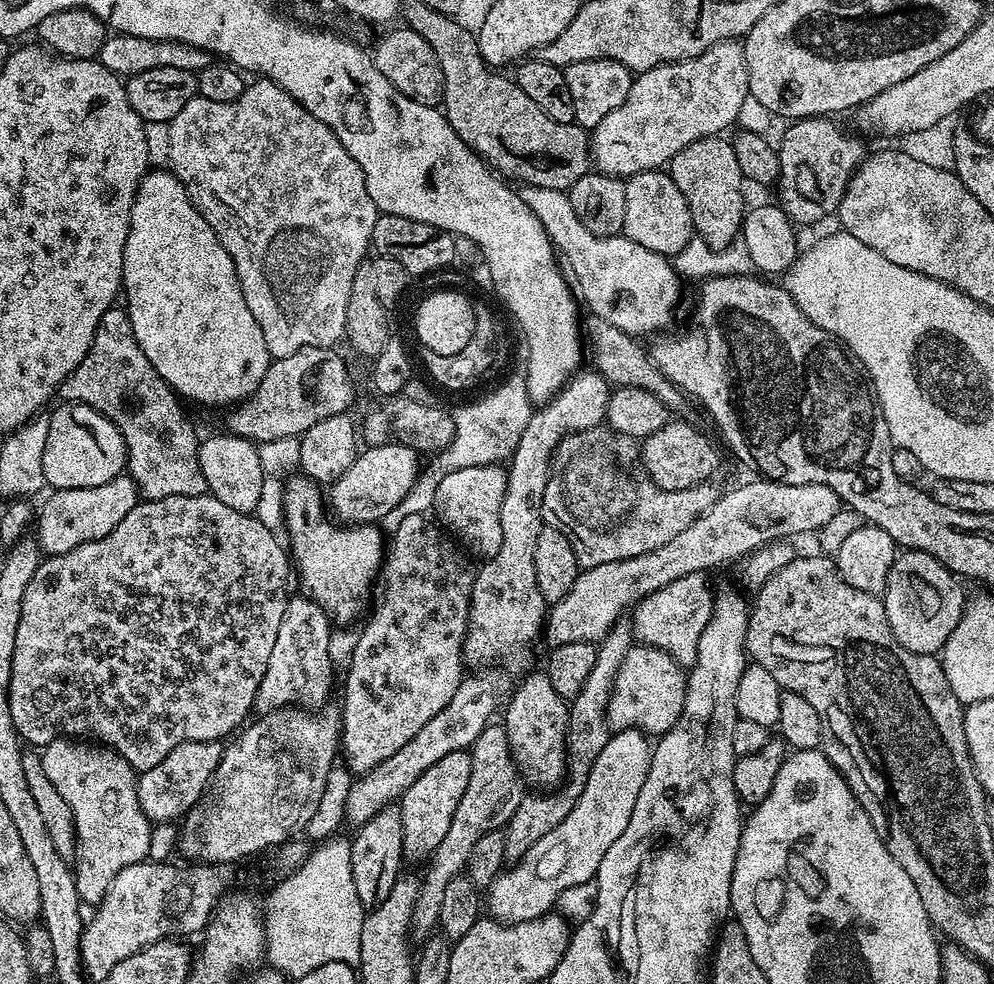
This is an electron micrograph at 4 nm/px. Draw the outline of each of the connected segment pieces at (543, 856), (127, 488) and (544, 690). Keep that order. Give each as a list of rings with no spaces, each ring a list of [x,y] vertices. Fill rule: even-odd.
[[[638,728],[616,730],[609,735],[606,746],[602,746],[602,754],[598,754],[594,761],[594,770],[590,770],[590,778],[586,778],[582,798],[574,802],[574,810],[570,810],[570,814],[566,814],[546,838],[538,838],[515,866],[501,871],[492,887],[487,889],[486,912],[491,919],[502,924],[517,924],[549,915],[561,894],[570,890],[570,886],[582,886],[582,882],[596,879],[596,871],[602,866],[602,858],[606,858],[606,850],[610,850],[626,830],[626,822],[630,822],[630,814],[634,814],[634,802],[638,802],[638,790],[642,790],[642,782],[646,782],[650,759],[648,740],[649,737]]]
[[[127,474],[115,476],[102,486],[58,488],[51,495],[44,505],[39,505],[34,520],[34,539],[41,553],[48,556],[61,556],[86,542],[106,538],[106,534],[110,534],[110,530],[114,530],[138,503],[138,489]]]
[[[547,671],[532,672],[520,685],[511,689],[503,709],[502,727],[508,739],[512,761],[520,771],[525,785],[536,790],[552,790],[563,781],[568,771],[566,730],[569,701],[554,690]],[[512,696],[512,697],[511,697]],[[508,704],[508,709],[507,708]]]

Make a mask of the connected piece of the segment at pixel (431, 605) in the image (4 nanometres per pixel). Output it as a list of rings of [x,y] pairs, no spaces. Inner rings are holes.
[[[413,514],[402,520],[396,532],[391,533],[390,543],[386,548],[386,557],[382,565],[382,583],[378,588],[378,595],[370,608],[370,615],[367,617],[368,625],[364,628],[364,633],[356,640],[356,645],[352,648],[352,665],[348,668],[348,677],[344,680],[344,704],[342,703],[342,723],[340,726],[340,748],[342,756],[348,759],[348,768],[352,774],[363,774],[374,770],[380,762],[390,758],[392,754],[398,754],[402,746],[414,739],[418,730],[454,698],[454,690],[463,682],[466,675],[466,661],[464,658],[464,639],[468,633],[468,611],[472,600],[472,587],[476,581],[473,561],[462,551],[461,545],[457,543],[451,535],[446,534],[445,529],[439,523],[433,522],[424,514]]]

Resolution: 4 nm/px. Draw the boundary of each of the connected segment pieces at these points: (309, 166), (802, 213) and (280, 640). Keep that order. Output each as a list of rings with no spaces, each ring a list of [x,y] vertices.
[[[256,78],[245,87],[242,95],[234,102],[210,102],[210,98],[202,98],[198,94],[167,125],[168,131],[168,160],[171,171],[184,184],[192,205],[210,222],[216,224],[214,234],[222,242],[226,254],[234,262],[234,270],[238,274],[238,282],[242,286],[242,294],[246,298],[246,306],[250,306],[250,314],[254,314],[254,322],[262,330],[262,338],[266,338],[266,350],[269,357],[294,354],[303,348],[332,348],[336,343],[345,339],[346,304],[350,297],[350,286],[358,266],[369,255],[372,243],[372,231],[378,210],[370,198],[370,190],[366,190],[366,178],[346,154],[346,146],[338,142],[334,130],[326,126],[314,114],[310,114],[284,88],[279,88],[273,80]]]
[[[809,118],[787,125],[784,141],[778,144],[780,154],[780,197],[778,203],[793,225],[812,224],[827,212],[835,213],[840,193],[848,179],[860,167],[866,151],[848,132],[843,132],[832,118]]]
[[[303,594],[293,595],[289,599],[282,618],[282,626],[278,626],[278,638],[274,638],[274,651],[270,653],[266,674],[258,686],[254,705],[257,713],[275,712],[277,708],[289,706],[316,710],[329,701],[328,694],[332,690],[332,656],[328,651],[332,648],[332,631],[334,631],[333,625],[318,606],[318,602]]]

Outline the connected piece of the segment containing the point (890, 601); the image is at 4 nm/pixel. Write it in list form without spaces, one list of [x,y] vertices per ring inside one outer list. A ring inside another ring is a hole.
[[[904,550],[890,566],[888,585],[882,593],[886,618],[894,638],[902,646],[913,650],[936,650],[942,644],[942,631],[958,626],[964,613],[965,585],[942,562],[930,554]],[[961,584],[961,585],[960,585]],[[933,648],[933,649],[932,649]]]

